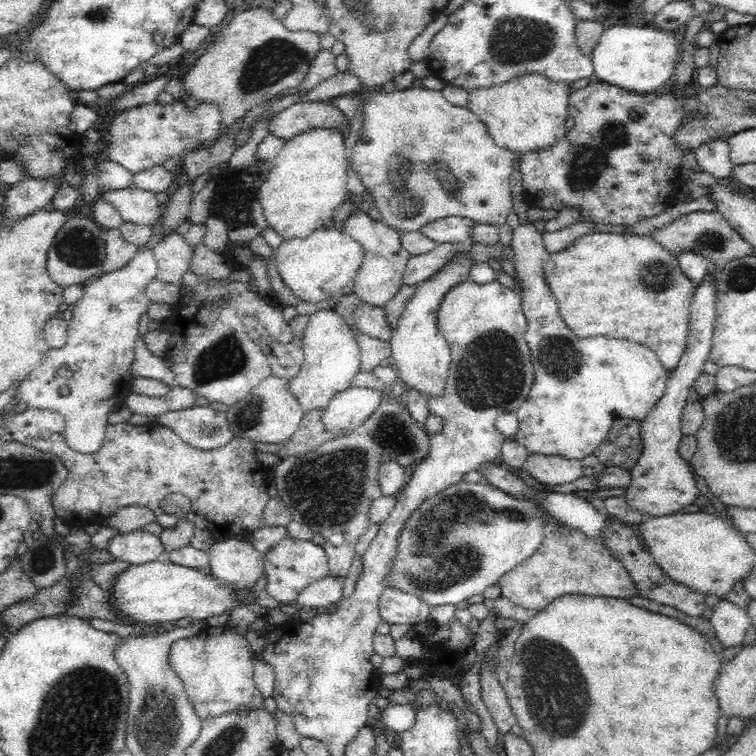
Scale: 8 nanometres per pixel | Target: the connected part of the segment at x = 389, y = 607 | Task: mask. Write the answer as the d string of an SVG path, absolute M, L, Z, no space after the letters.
M386 588L379 599L379 611L382 620L388 624L424 624L428 620L429 604L420 598L398 591L394 588Z

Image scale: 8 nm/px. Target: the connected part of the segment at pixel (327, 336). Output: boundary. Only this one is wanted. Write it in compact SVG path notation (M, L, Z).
M332 307L318 310L308 316L302 341L305 354L303 365L298 374L288 380L286 387L300 403L304 413L314 408L324 411L333 395L350 388L350 381L358 374L360 352L355 332Z

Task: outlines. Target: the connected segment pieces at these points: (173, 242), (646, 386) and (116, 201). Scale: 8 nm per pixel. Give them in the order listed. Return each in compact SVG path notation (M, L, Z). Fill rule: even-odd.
M177 232L164 237L154 246L152 252L157 263L158 280L178 284L182 276L189 271L192 250Z
M518 225L518 227L513 231L513 239L511 240L511 248L514 252L514 273L516 278L516 289L521 300L522 312L526 317L526 330L524 332L524 338L528 348L530 348L529 353L531 356L531 361L533 364L533 373L535 376L532 388L524 403L520 405L520 408L515 411L518 415L519 420L519 429L515 434L514 439L518 441L519 444L522 444L529 453L529 455L545 455L545 456L560 456L561 458L568 460L582 460L587 456L590 456L598 449L598 446L606 440L610 427L612 426L614 420L618 418L630 418L632 420L644 420L645 416L653 410L654 404L662 398L666 388L666 382L668 379L668 371L663 367L663 364L660 362L660 359L657 358L657 354L648 346L640 344L634 340L612 340L612 338L606 338L602 336L600 338L600 352L596 354L588 354L586 352L586 344L584 344L584 350L582 350L582 340L580 337L576 338L574 332L570 330L570 327L565 323L565 320L560 316L558 301L555 299L555 296L551 294L551 290L547 286L545 279L545 268L547 261L550 260L549 253L545 250L542 242L542 235L532 227L532 225Z
M132 185L122 190L103 190L98 198L107 200L118 209L123 222L137 225L158 225L162 205L155 194Z

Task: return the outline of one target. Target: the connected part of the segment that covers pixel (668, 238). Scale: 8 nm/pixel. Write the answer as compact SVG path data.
M716 210L686 213L684 216L678 217L677 221L671 222L670 225L651 230L648 235L674 256L678 256L685 251L691 251L705 256L711 265L716 264L717 269L721 269L726 262L740 258L740 256L755 254L749 242L746 242L732 228L723 214Z

